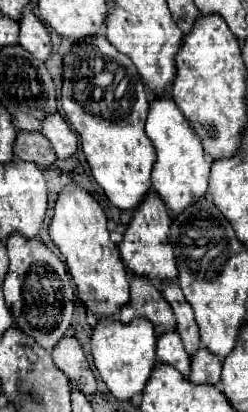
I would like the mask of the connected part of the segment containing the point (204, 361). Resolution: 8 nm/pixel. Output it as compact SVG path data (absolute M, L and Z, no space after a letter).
M198 348L192 356L192 366L190 366L190 380L194 384L218 384L220 380L220 370L222 370L222 358L212 354L208 348Z

